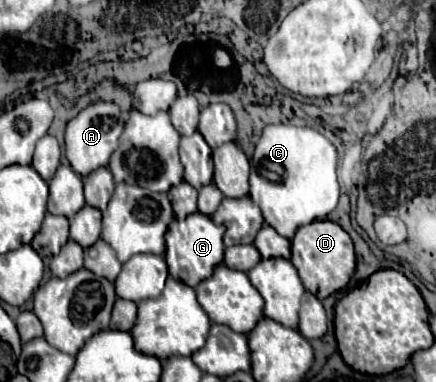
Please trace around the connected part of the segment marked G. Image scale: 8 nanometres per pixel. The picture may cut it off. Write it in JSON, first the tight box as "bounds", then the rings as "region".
{"bounds":[165,213,225,287],"region":[[[193,213],[185,217],[183,221],[171,221],[167,233],[165,233],[165,261],[169,267],[169,275],[175,281],[183,281],[189,287],[197,287],[203,279],[209,279],[215,271],[215,267],[223,261],[223,233],[225,227],[211,221],[211,217],[205,217],[203,213]]]}

